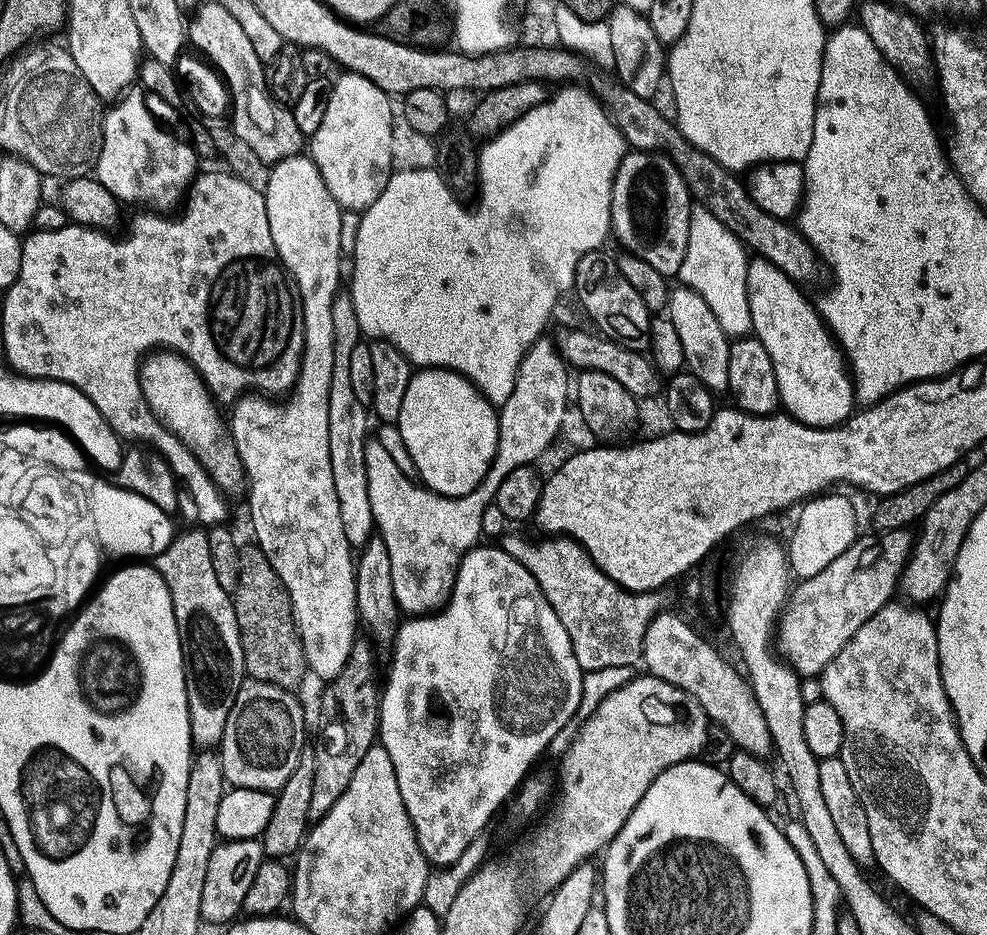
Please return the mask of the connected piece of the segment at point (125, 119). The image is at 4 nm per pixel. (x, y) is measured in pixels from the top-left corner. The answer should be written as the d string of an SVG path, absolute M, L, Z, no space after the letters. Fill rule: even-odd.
M132 86L127 89L115 101L116 104L113 106L112 109L105 111L102 116L102 131L100 134L100 153L98 154L98 158L96 159L95 165L94 165L94 176L95 179L100 181L100 184L102 186L106 186L106 190L110 190L110 194L114 194L117 198L117 200L123 202L125 205L132 204L134 202L140 204L138 206L160 206L156 204L160 204L163 202L163 200L172 200L175 198L176 195L183 193L185 189L191 185L192 181L196 179L198 175L198 167L196 168L196 165L198 165L198 159L196 157L194 149L190 147L190 145L186 144L183 139L177 138L175 140L174 137L171 136L170 133L167 132L164 128L159 128L158 125L156 125L156 120L154 117L152 117L152 112L150 109L148 109L148 104L146 101L144 101L144 98L146 99L145 93L141 91L139 87Z

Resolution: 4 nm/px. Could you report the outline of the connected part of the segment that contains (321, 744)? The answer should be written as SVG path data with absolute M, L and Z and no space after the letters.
M358 638L351 648L350 658L347 659L346 666L336 675L335 679L329 681L322 696L322 714L318 725L320 736L315 743L315 774L313 783L313 794L310 797L309 823L316 823L322 819L338 802L338 798L346 792L350 786L350 780L354 776L355 770L362 762L363 755L372 748L379 733L379 697L380 688L378 680L376 684L376 660L374 658L375 647L366 638Z

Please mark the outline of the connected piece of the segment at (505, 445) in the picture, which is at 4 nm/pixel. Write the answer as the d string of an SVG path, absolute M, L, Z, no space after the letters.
M539 338L526 350L518 366L514 390L510 398L499 405L498 446L482 482L470 490L470 494L461 496L443 496L415 479L405 476L398 470L397 463L390 458L378 439L369 439L366 454L366 490L370 490L370 510L375 531L386 542L386 551L390 553L390 575L394 577L394 598L396 605L404 614L431 614L447 601L456 581L456 571L460 557L477 547L482 536L482 514L498 494L498 486L519 464L535 465L536 459L551 446L564 424L564 411L570 404L570 369L556 349L555 339Z

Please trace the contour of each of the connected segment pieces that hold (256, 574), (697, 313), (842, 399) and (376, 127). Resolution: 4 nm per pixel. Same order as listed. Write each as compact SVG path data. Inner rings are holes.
M255 546L245 547L240 557L240 573L238 574L238 586L230 596L230 607L233 616L238 622L238 630L242 638L242 654L244 655L244 670L251 679L270 682L279 688L296 690L303 675L310 671L308 659L304 656L304 641L300 639L296 629L296 619L292 613L290 594L278 578L274 566L260 553Z
M675 285L669 291L666 314L674 323L674 330L677 331L678 338L681 339L687 369L714 394L725 393L729 382L729 346L731 339L722 330L718 318L715 317L706 300L688 285Z
M753 255L748 261L748 269L746 270L746 298L750 302L750 318L752 319L752 332L756 339L762 342L762 346L766 346L766 354L770 354L770 362L774 362L774 378L778 378L778 394L783 411L794 417L798 422L802 422L811 428L832 428L835 424L843 424L854 411L854 381L850 375L850 369L846 363L846 357L836 342L835 336L828 330L824 319L820 317L817 305L812 304L804 297L805 289L801 285L795 284L786 274L782 274L782 270L778 270L778 266L774 266L774 262L770 262L766 258Z
M350 71L340 75L344 76L335 77L332 85L330 106L326 106L322 126L318 126L318 130L310 138L310 155L322 174L322 182L326 182L326 190L334 194L341 209L361 213L376 201L378 194L382 194L388 177L394 171L391 156L391 118L394 105L391 104L393 101L389 93L370 82L370 78Z

